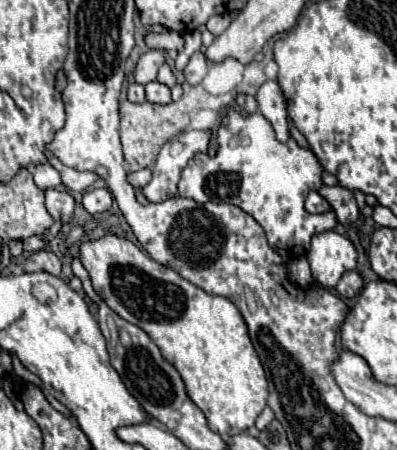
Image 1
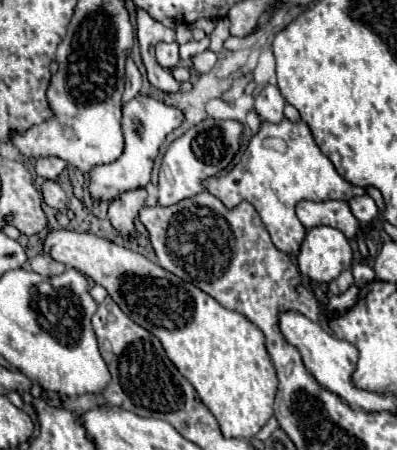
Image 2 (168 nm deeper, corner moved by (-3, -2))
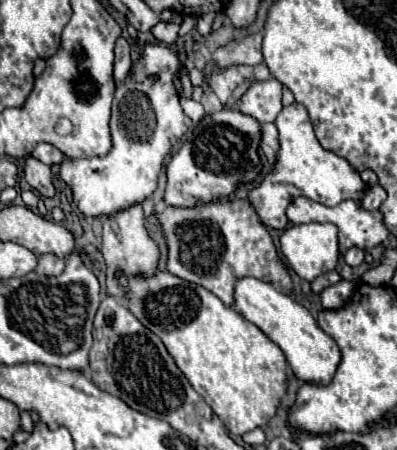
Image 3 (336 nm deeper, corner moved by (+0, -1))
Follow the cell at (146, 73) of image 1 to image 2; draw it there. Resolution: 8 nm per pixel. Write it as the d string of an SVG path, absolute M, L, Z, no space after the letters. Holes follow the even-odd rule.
M159 42L155 46L155 52L157 52L157 62L163 66L163 68L175 68L179 64L179 44L177 42Z

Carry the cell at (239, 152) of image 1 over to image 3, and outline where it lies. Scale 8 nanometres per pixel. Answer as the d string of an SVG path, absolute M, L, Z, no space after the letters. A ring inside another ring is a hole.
M292 103L290 107L284 107L276 119L276 127L278 127L280 149L276 153L274 165L270 173L266 173L264 179L248 193L252 207L256 209L260 221L268 229L284 231L288 227L286 207L290 199L300 195L330 207L338 205L344 199L354 199L354 201L360 199L360 191L364 193L366 189L360 175L348 165L346 159L320 147L310 117L300 103Z

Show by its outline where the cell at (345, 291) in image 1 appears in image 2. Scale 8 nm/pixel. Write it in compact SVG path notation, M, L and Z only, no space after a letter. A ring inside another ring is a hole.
M345 270L337 279L331 280L327 286L329 286L331 294L341 294L341 292L345 292L353 283L354 278L351 270Z

